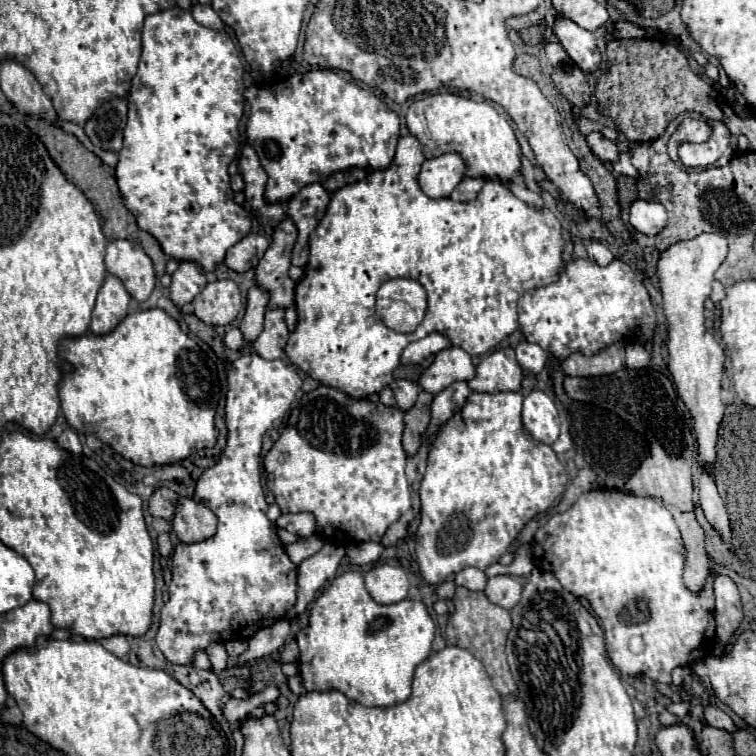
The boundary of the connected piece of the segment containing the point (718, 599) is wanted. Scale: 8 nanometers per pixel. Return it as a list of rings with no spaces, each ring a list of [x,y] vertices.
[[[715,575],[713,579],[715,589],[715,621],[717,621],[717,643],[725,647],[737,627],[743,621],[743,609],[737,585],[727,575]]]

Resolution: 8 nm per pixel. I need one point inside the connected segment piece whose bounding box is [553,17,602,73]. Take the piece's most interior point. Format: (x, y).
(580, 45)

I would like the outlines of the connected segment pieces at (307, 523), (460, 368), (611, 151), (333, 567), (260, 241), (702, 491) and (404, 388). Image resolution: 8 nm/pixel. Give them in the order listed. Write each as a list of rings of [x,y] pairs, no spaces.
[[[295,513],[295,515],[281,515],[277,519],[277,527],[283,527],[299,537],[309,537],[317,531],[317,521],[313,513]]]
[[[447,347],[435,355],[433,363],[421,373],[417,385],[427,393],[437,395],[455,381],[471,381],[473,375],[475,365],[471,355],[461,347]]]
[[[589,133],[587,135],[587,143],[591,147],[591,151],[601,159],[601,161],[617,161],[619,159],[619,149],[615,143],[611,143],[609,139],[605,139],[601,133]]]
[[[325,543],[315,555],[299,563],[299,579],[297,579],[299,595],[287,619],[293,619],[295,615],[301,615],[307,609],[307,605],[315,599],[315,595],[323,589],[323,585],[337,573],[337,567],[343,555],[345,555],[345,549],[341,545]]]
[[[245,235],[245,239],[241,239],[237,245],[233,245],[227,251],[225,257],[225,265],[237,273],[255,269],[259,259],[265,255],[267,247],[271,245],[271,241],[263,235]]]
[[[701,471],[699,475],[699,503],[705,511],[707,521],[719,531],[719,535],[729,541],[731,539],[731,529],[729,529],[729,517],[725,511],[725,503],[717,493],[713,473]]]
[[[393,379],[389,387],[391,387],[391,391],[393,391],[395,399],[397,399],[399,409],[407,411],[407,409],[413,407],[413,403],[417,399],[417,393],[419,393],[419,387],[415,383],[405,381],[405,379]]]

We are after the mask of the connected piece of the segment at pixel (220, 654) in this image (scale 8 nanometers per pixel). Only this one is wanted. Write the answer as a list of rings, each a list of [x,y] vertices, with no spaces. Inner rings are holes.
[[[219,641],[211,643],[206,650],[206,654],[211,662],[213,673],[218,675],[226,669],[228,653],[225,648],[225,643],[219,643]]]

